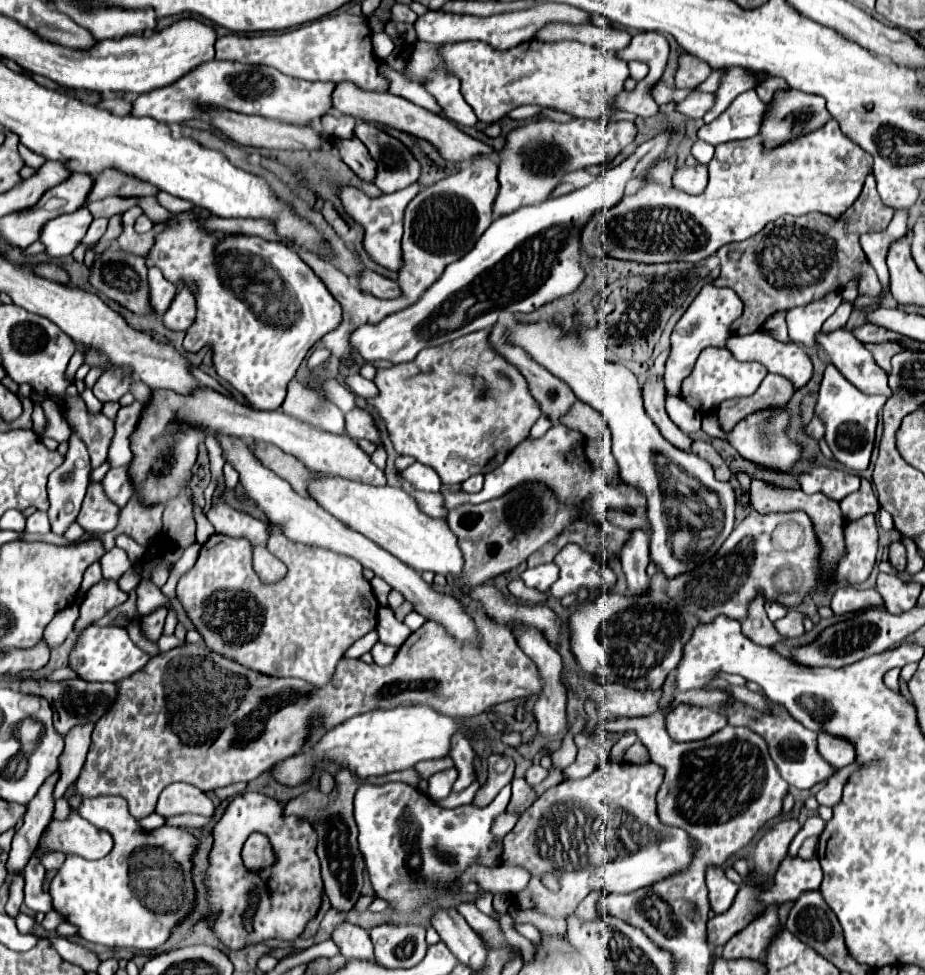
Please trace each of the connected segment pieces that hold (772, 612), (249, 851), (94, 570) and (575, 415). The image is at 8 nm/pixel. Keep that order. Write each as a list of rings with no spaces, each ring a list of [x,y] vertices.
[[[766,601],[766,605],[764,605],[764,607],[766,607],[768,619],[770,619],[772,623],[786,615],[786,607],[782,607],[782,605],[780,605],[780,603],[776,603],[776,601]]]
[[[246,841],[242,847],[242,861],[246,865],[246,869],[250,871],[260,871],[270,867],[276,857],[272,853],[272,847],[268,841]]]
[[[92,563],[86,573],[84,573],[84,581],[82,581],[82,591],[88,591],[94,583],[98,583],[102,579],[102,569],[100,569],[100,563]]]
[[[578,401],[572,405],[562,423],[570,429],[584,431],[588,459],[604,473],[608,483],[618,483],[618,467],[610,449],[610,429],[604,419],[590,405]]]

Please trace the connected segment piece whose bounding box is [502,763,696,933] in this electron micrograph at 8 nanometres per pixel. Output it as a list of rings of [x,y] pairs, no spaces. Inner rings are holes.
[[[604,763],[584,779],[564,781],[550,787],[518,819],[514,829],[504,839],[502,863],[516,863],[532,873],[526,891],[514,897],[514,901],[520,903],[522,909],[526,911],[522,911],[520,905],[512,903],[508,913],[512,917],[518,917],[516,921],[520,923],[536,925],[540,931],[558,933],[558,919],[554,917],[566,917],[592,889],[602,889],[608,893],[630,893],[642,887],[650,887],[650,883],[658,883],[658,879],[666,879],[670,875],[686,871],[686,867],[690,867],[694,859],[696,843],[680,827],[666,827],[658,819],[654,795],[658,795],[658,787],[662,785],[662,779],[664,779],[664,771],[656,763],[648,763],[648,765]],[[548,871],[558,875],[560,881],[558,891],[546,889],[546,885],[540,881],[540,875]]]

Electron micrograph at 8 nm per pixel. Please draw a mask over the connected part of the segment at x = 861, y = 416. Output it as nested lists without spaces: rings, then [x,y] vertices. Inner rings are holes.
[[[832,363],[826,367],[814,413],[824,423],[826,429],[824,439],[832,449],[836,461],[840,461],[842,465],[854,471],[864,471],[870,465],[874,439],[876,439],[876,425],[884,403],[886,403],[884,395],[866,395],[858,391],[852,383],[848,383],[848,379]]]

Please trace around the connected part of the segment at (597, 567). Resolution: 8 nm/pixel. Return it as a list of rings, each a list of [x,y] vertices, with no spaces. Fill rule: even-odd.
[[[566,545],[554,559],[560,567],[560,579],[550,587],[550,597],[562,599],[566,595],[576,595],[580,589],[588,593],[610,591],[616,585],[616,575],[612,569],[604,567],[596,555],[582,551],[578,545]]]

